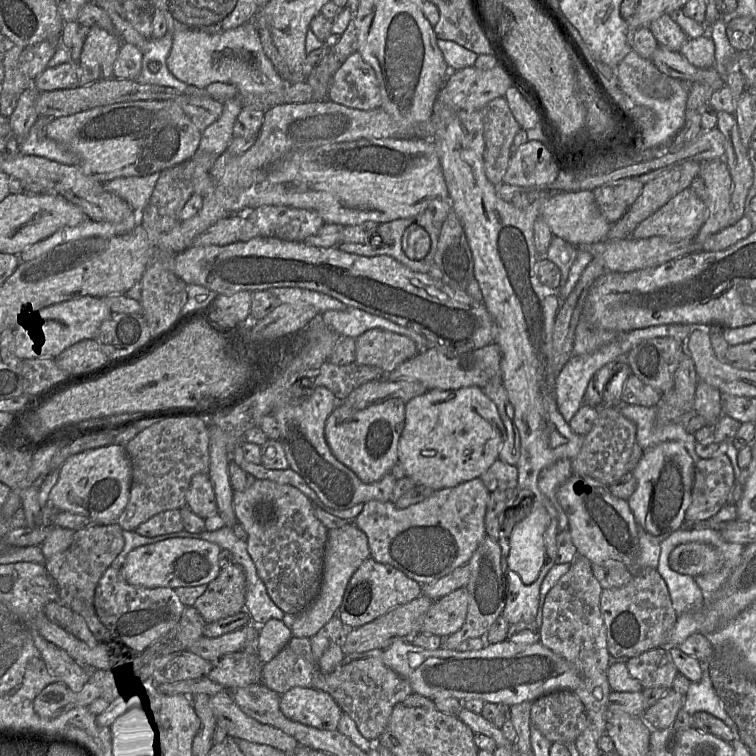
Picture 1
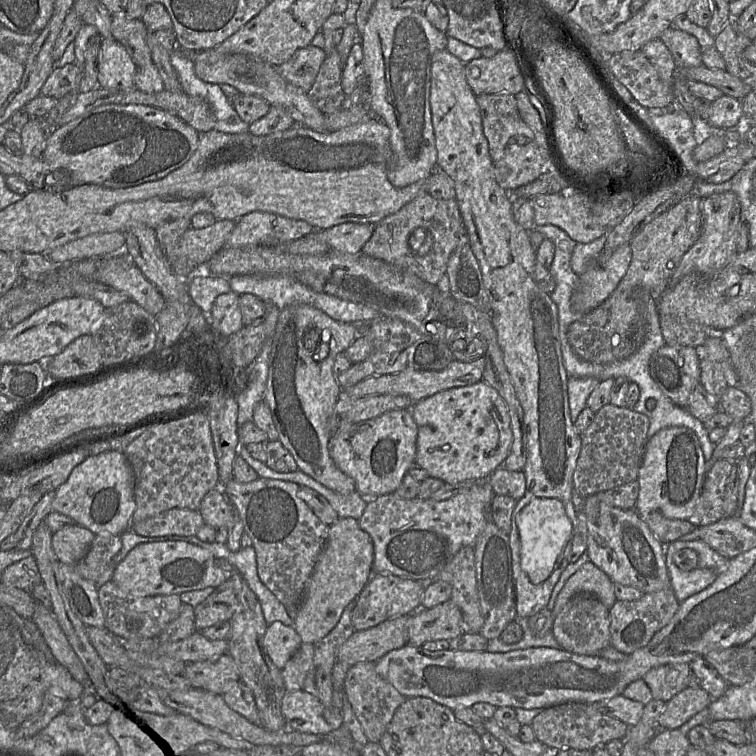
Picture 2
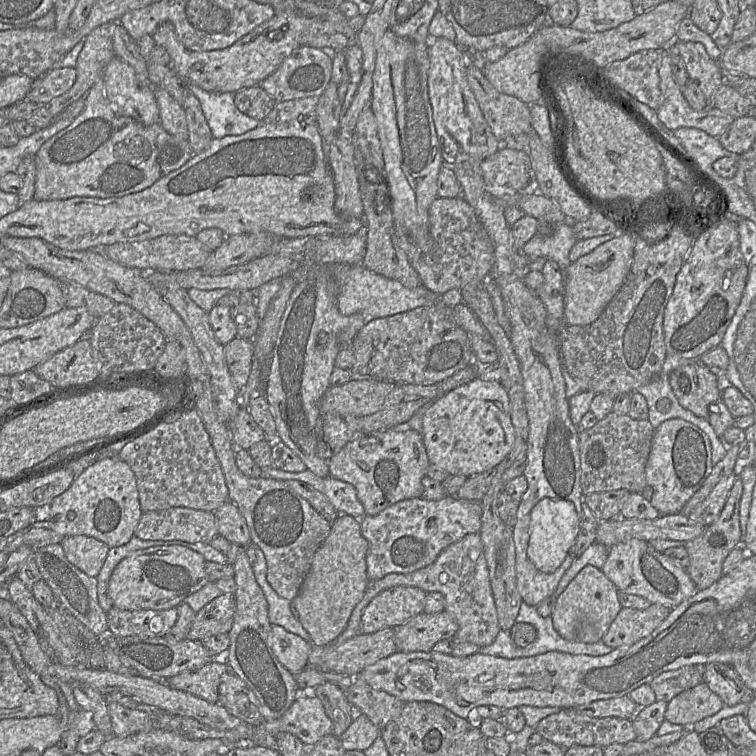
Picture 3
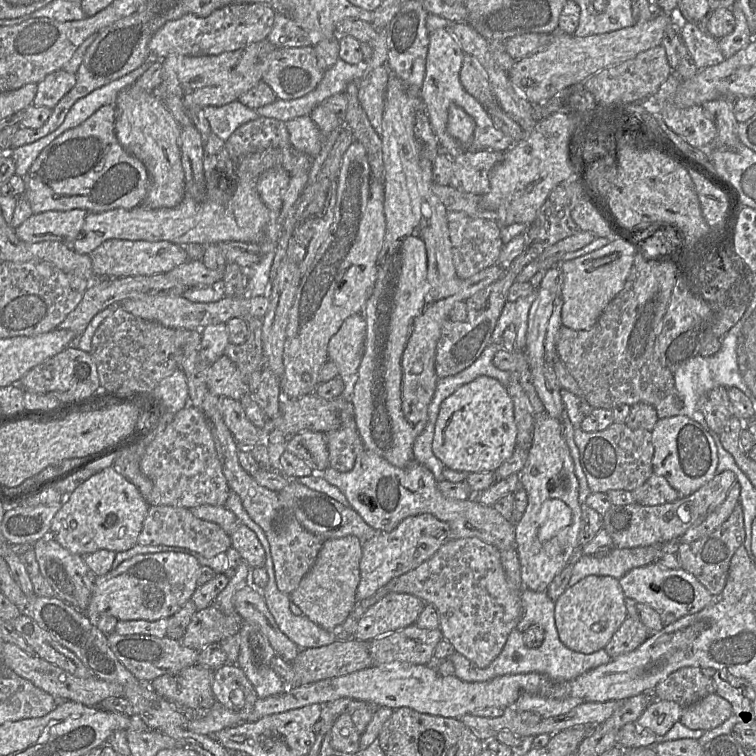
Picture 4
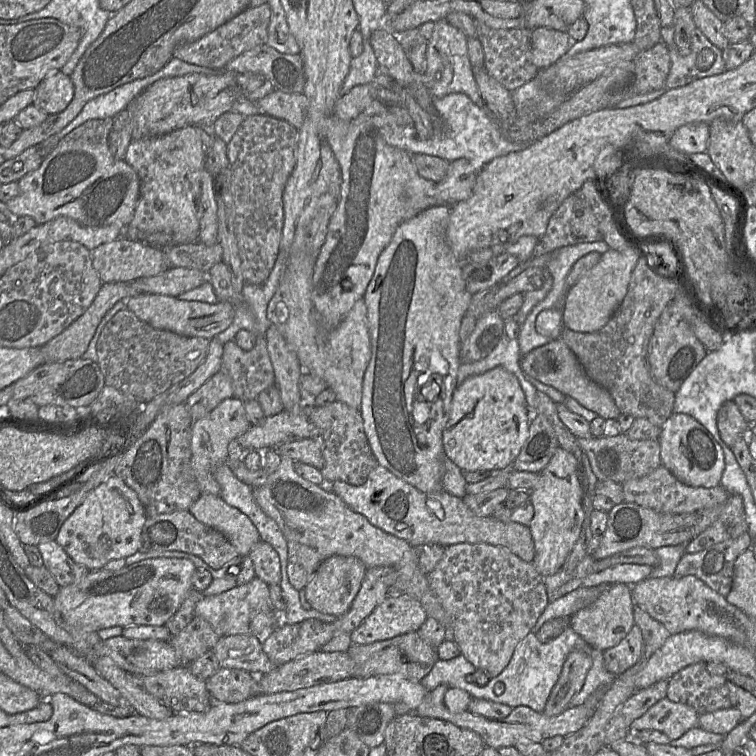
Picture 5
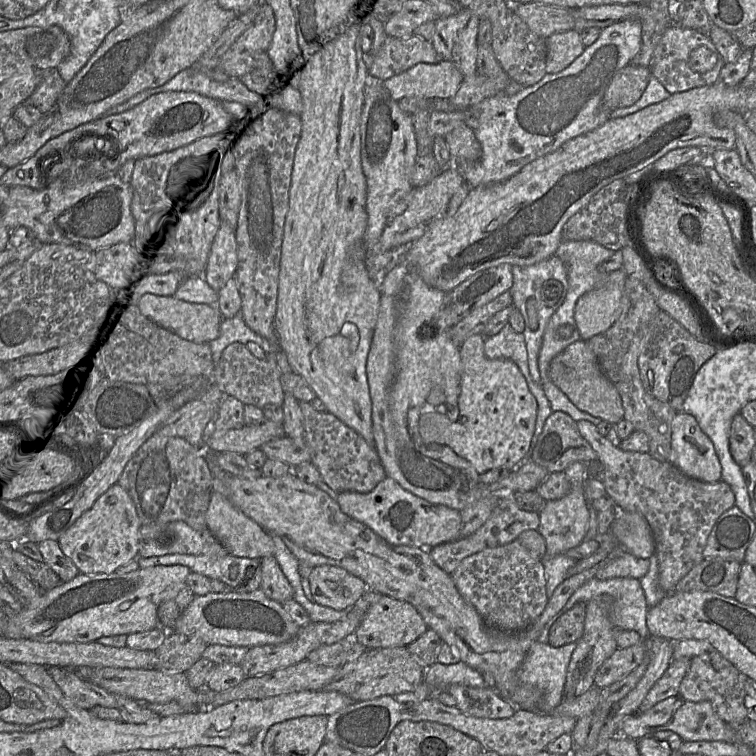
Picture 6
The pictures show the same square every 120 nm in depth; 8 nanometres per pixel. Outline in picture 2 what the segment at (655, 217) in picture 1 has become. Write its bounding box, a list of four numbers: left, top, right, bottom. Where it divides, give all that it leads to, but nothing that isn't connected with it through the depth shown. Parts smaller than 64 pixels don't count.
[568,194,702,364]

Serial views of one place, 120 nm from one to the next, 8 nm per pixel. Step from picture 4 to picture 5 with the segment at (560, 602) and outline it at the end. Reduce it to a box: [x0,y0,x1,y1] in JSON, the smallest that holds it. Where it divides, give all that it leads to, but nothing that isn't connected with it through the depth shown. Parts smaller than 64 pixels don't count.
[570,583,634,651]

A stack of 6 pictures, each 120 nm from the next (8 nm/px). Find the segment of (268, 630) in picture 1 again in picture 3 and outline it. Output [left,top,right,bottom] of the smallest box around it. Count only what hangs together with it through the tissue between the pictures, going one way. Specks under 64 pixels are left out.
[271,625,312,675]

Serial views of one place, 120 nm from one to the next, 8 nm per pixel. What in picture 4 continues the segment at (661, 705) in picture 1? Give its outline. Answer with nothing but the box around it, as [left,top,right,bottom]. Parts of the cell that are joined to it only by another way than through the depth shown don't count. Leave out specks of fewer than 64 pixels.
[680,693,733,730]

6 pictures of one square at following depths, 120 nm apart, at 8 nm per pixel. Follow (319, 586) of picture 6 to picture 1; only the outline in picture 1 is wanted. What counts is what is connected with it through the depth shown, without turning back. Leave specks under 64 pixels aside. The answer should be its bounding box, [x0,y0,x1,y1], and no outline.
[290,523,371,638]

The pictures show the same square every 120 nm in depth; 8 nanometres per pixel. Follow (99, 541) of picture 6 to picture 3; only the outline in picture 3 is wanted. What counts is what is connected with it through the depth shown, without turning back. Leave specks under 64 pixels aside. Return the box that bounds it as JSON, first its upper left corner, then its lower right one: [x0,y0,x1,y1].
[39,457,142,548]

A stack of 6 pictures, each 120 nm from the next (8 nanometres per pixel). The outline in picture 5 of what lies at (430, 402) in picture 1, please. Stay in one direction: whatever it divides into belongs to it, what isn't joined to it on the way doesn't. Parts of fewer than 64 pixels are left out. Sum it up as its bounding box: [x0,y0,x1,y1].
[442,366,529,471]

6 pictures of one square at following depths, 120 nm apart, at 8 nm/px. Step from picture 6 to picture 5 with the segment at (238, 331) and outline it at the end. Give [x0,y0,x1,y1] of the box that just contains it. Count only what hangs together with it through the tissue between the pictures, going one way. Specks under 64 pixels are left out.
[216,251,284,344]

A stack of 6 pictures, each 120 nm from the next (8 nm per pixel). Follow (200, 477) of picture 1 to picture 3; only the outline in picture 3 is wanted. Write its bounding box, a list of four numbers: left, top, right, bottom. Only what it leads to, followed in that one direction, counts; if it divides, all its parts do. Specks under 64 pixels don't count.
[213,500,251,547]

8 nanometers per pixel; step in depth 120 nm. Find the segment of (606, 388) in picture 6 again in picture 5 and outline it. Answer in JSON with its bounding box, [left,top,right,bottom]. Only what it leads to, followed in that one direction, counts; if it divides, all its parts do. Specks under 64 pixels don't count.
[520,339,621,420]

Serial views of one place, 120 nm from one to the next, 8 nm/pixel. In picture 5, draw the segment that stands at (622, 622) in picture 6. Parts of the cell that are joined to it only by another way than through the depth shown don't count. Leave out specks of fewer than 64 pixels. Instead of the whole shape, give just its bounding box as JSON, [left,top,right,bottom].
[531,586,606,635]

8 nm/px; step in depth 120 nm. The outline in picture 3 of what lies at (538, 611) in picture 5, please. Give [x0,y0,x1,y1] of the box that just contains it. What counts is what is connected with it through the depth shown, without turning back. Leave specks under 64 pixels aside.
[333,533,501,647]

